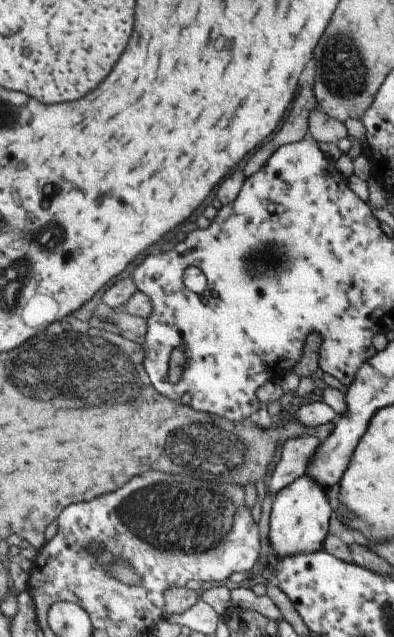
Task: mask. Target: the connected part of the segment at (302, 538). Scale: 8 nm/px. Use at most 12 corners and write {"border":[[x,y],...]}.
{"border":[[302,475],[274,496],[271,556],[322,551],[327,491]]}

